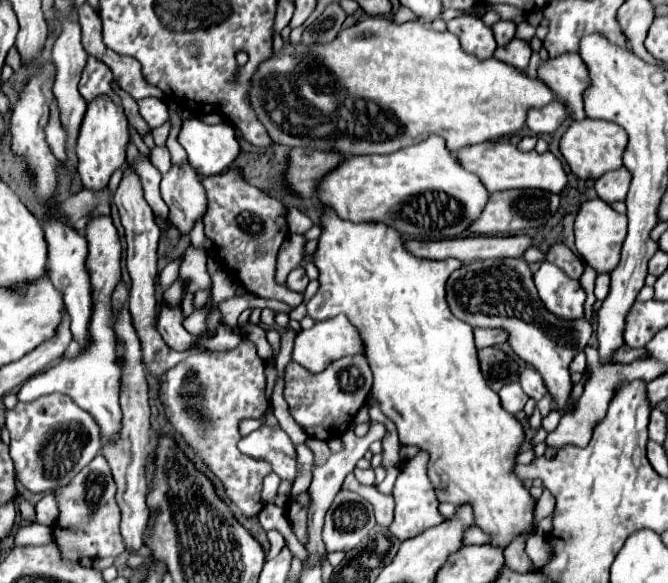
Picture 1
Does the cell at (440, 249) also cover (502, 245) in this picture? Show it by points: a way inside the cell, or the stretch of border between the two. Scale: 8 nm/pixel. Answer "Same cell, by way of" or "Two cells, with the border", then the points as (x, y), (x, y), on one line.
Same cell, by way of (471, 246)

